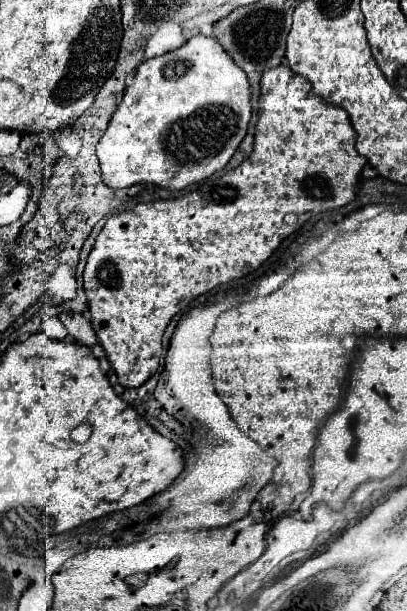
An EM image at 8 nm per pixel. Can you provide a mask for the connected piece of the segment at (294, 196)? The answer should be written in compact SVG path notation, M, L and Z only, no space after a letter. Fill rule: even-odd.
M288 65L268 69L260 85L260 119L254 151L244 163L214 177L210 193L190 191L176 199L140 203L130 211L116 213L96 237L84 269L84 291L90 315L94 315L92 327L96 337L124 387L140 387L156 373L162 355L162 333L170 319L192 299L256 271L312 215L348 205L356 197L356 183L366 159L354 147L356 131L350 125L348 113L324 103L314 93L312 83Z

